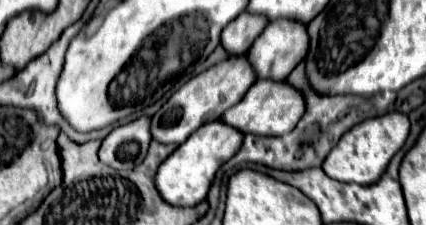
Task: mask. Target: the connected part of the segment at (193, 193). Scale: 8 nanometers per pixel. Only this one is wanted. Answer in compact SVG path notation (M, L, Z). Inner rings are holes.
M219 120L209 122L201 126L199 130L195 130L181 146L177 146L177 150L157 170L155 188L161 200L171 206L183 206L183 208L203 202L209 192L215 172L219 170L223 162L227 162L239 150L241 140L243 140L243 134L239 134L237 130L233 130L231 126Z

